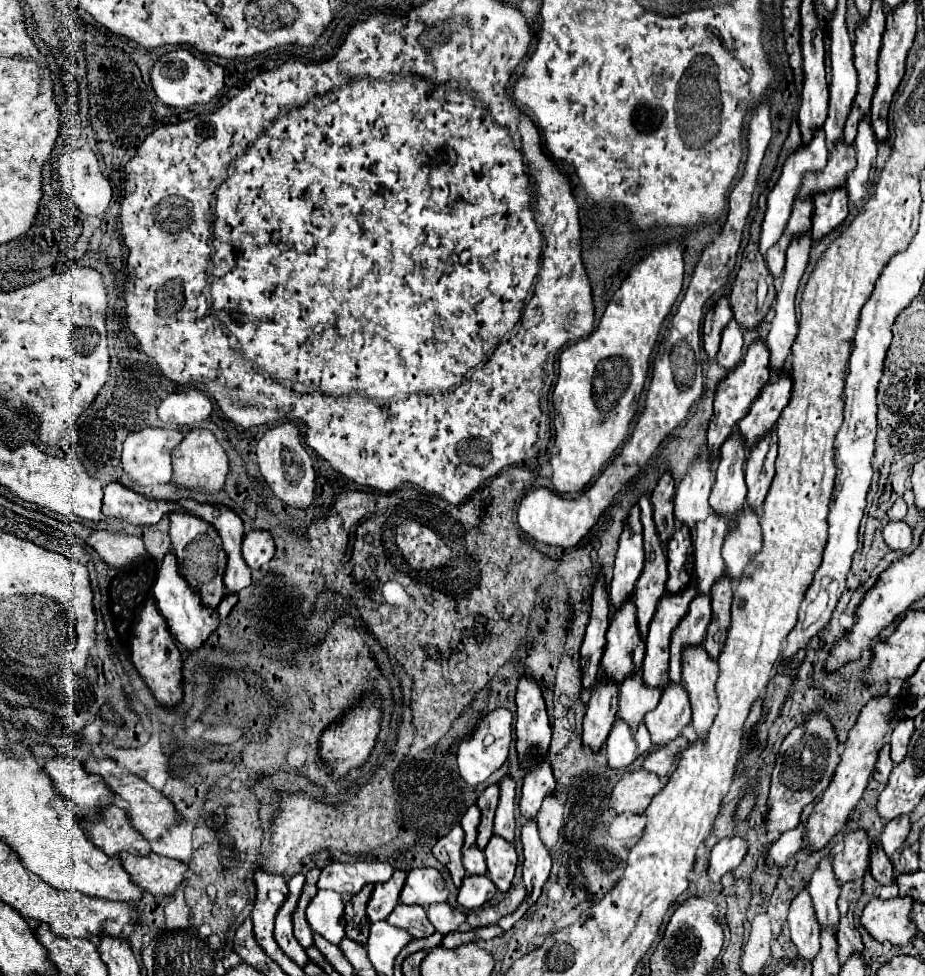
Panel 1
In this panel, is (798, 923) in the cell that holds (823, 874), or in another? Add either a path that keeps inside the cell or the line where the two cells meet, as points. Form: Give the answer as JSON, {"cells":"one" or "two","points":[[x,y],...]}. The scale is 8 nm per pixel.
{"cells":"two","points":[[808,887],[808,893],[811,895],[812,905],[814,906],[816,912],[816,921],[819,921],[820,927],[823,928]]}

